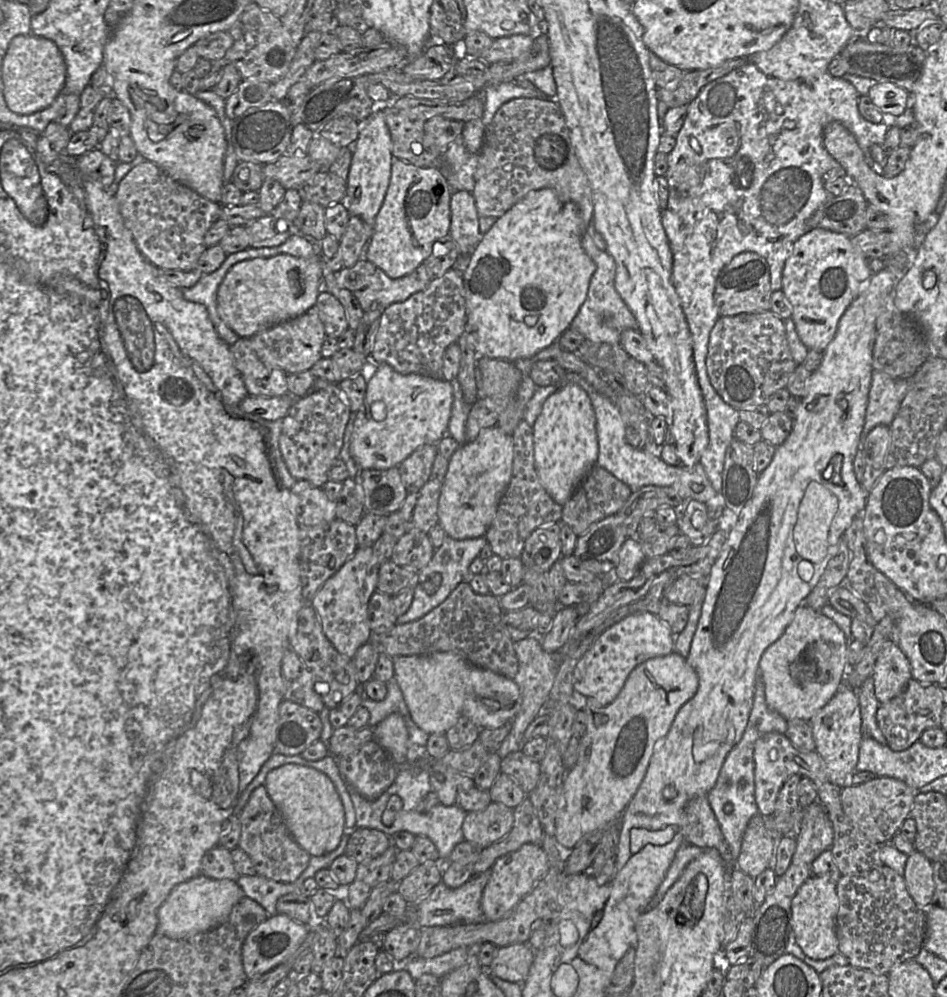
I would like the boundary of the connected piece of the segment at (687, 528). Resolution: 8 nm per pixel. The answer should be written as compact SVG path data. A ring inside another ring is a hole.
M688 500L678 511L677 526L693 547L705 544L718 529L718 522L709 518L705 503Z

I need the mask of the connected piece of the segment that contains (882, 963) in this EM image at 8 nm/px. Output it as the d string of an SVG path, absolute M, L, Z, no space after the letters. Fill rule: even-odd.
M883 865L863 876L842 875L836 888L839 899L836 917L838 952L849 960L851 966L887 975L895 965L916 958L924 944L926 912L909 895L903 876Z

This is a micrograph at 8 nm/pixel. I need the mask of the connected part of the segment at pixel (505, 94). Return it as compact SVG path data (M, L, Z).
M501 83L497 85L486 86L485 92L485 107L482 116L483 124L487 127L497 110L506 102L516 98L539 98L550 99L539 90L525 89L518 86L516 83Z

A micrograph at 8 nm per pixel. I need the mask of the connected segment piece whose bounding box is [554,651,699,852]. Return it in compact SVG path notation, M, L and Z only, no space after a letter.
M673 651L638 665L609 705L602 706L593 698L577 700L587 715L587 730L577 762L564 778L564 807L557 814L554 834L565 852L587 835L620 821L645 777L656 744L667 735L678 711L695 696L698 686L694 668Z

